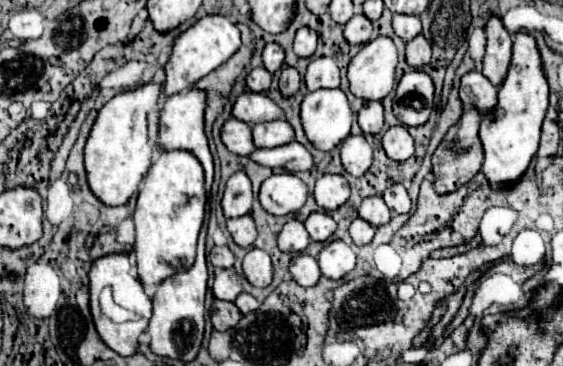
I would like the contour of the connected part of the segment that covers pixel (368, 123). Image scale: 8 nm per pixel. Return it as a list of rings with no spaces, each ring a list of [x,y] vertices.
[[[368,101],[358,113],[358,123],[364,133],[376,135],[384,125],[384,109],[380,101]]]

